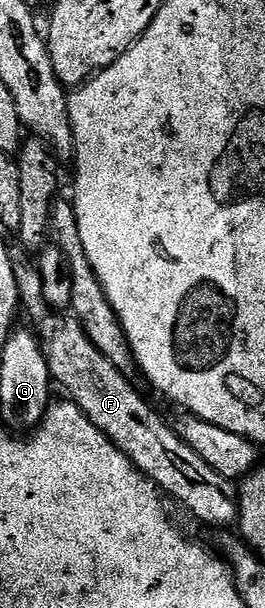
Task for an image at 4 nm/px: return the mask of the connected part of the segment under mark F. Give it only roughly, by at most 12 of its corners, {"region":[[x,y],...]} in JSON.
{"region":[[33,266],[20,303],[51,380],[202,523],[233,528],[238,492],[48,305]]}

